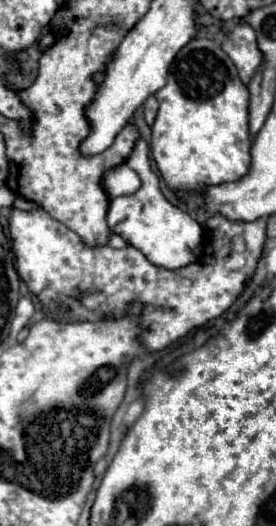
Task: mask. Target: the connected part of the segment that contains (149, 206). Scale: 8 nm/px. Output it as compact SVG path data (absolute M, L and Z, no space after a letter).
M138 140L126 164L138 172L138 176L142 178L142 188L132 196L110 200L110 208L108 208L110 230L114 234L120 234L134 248L138 248L152 264L158 264L162 268L174 270L194 262L196 260L194 248L202 242L202 228L186 212L170 204L160 192L158 176L150 170L150 164L148 164L148 144L144 140Z

